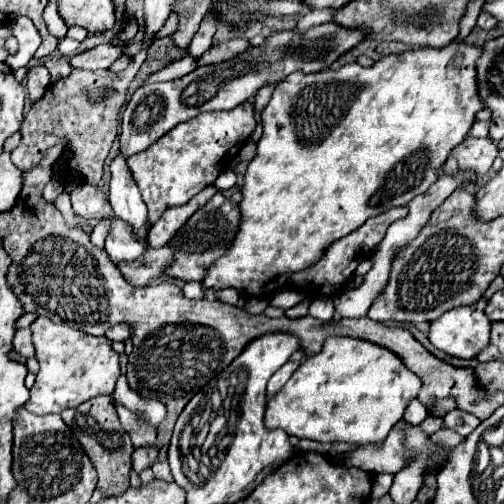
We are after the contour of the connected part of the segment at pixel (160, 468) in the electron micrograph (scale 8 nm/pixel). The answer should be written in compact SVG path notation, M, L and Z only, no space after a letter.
M156 461L156 463L152 465L152 471L154 471L154 477L156 477L156 479L172 481L172 473L170 473L170 467L168 467L168 461Z

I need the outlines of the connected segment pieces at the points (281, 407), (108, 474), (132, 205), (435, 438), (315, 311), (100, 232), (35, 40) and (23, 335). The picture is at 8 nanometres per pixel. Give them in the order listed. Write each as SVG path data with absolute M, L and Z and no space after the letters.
M328 337L322 351L308 357L280 393L268 401L264 425L320 443L380 443L420 389L422 379L410 373L388 349L350 337Z
M96 397L94 401L86 401L86 405L80 405L78 409L66 409L66 413L62 413L62 419L66 421L66 425L74 431L74 435L78 437L78 441L82 443L82 447L86 449L90 461L94 461L94 467L98 471L98 489L106 495L118 495L124 493L130 485L130 469L132 469L132 441L130 435L122 429L120 421L118 421L118 413L116 407L112 405L110 397Z
M118 155L112 161L110 171L112 171L112 181L110 181L108 199L114 209L114 215L132 227L132 233L138 241L146 241L150 231L148 213L138 193L138 187L134 185L134 179L130 177L130 171L126 171L126 159Z
M442 427L430 437L430 441L432 441L432 443L442 443L442 445L449 448L457 446L464 439L465 437L446 427Z
M314 299L310 303L310 315L320 319L320 321L330 321L332 315L334 315L334 305L332 305L332 299Z
M102 221L102 223L98 223L92 229L92 233L90 233L90 241L92 241L96 247L104 248L104 239L106 239L108 227L110 227L110 221Z
M18 17L14 23L12 23L12 33L14 37L18 39L18 53L16 55L10 55L8 57L8 65L12 69L18 69L18 67L26 67L28 61L34 57L35 51L41 44L41 36L37 32L34 23L28 19L28 17Z
M18 329L16 337L14 337L14 351L22 357L34 357L34 345L32 345L32 331L26 329Z

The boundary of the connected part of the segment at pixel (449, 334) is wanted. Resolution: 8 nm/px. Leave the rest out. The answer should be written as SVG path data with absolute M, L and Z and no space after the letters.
M480 299L478 305L444 313L430 323L430 343L452 357L472 359L490 343L490 319L486 317L484 307L486 301Z

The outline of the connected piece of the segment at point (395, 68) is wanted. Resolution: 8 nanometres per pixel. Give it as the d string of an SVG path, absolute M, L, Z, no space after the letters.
M450 43L442 49L420 49L420 51L408 51L402 55L388 55L382 57L378 63L374 63L372 67L360 67L358 63L348 63L344 67L340 67L338 71L326 69L320 73L292 73L286 81L282 81L282 85L278 85L272 93L270 103L266 105L266 119L264 119L264 111L262 111L262 121L266 121L264 125L264 133L258 141L258 153L254 157L254 161L250 161L246 173L244 173L244 185L242 185L242 201L240 201L240 227L238 233L234 237L232 249L220 257L218 261L214 261L214 265L210 265L210 269L206 271L204 279L202 279L202 289L226 289L232 287L236 289L240 295L246 297L258 297L258 299L269 300L274 293L285 289L290 280L290 273L296 273L300 269L306 269L310 265L314 265L324 251L328 249L328 245L332 245L334 241L346 237L348 233L352 233L354 229L362 227L366 219L376 217L392 207L400 207L400 205L408 205L410 199L414 199L416 195L424 193L438 177L438 169L444 165L448 153L462 143L462 139L468 135L472 123L474 123L474 115L476 111L484 109L480 97L478 97L478 87L476 87L476 77L474 77L474 65L478 59L480 47L474 45L464 45L464 43Z

